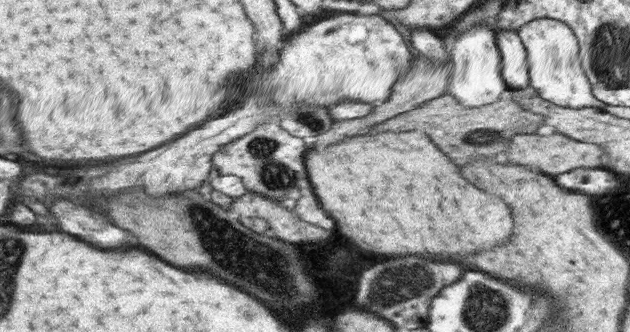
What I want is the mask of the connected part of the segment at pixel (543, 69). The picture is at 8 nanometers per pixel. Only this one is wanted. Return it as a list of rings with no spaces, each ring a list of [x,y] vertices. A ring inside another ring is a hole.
[[[540,18],[525,23],[515,32],[526,51],[529,86],[534,88],[540,98],[560,107],[604,109],[606,105],[598,101],[590,91],[590,81],[584,75],[582,65],[579,63],[578,43],[568,25],[556,20]]]

